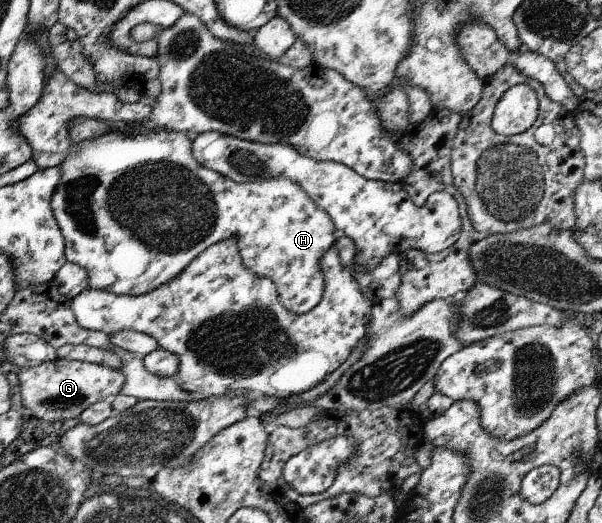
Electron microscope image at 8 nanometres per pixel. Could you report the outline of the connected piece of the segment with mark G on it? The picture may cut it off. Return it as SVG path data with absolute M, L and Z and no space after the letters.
M57 357L33 367L19 368L16 377L20 403L27 410L27 415L43 421L77 418L92 403L114 398L125 381L119 369Z

